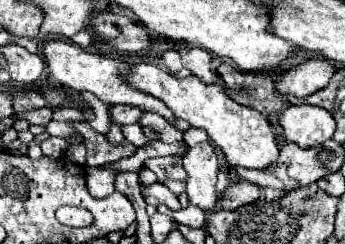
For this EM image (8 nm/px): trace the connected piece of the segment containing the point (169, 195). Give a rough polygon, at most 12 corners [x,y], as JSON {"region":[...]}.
{"region":[[159,182],[143,190],[145,202],[151,206],[181,208],[165,184]]}

